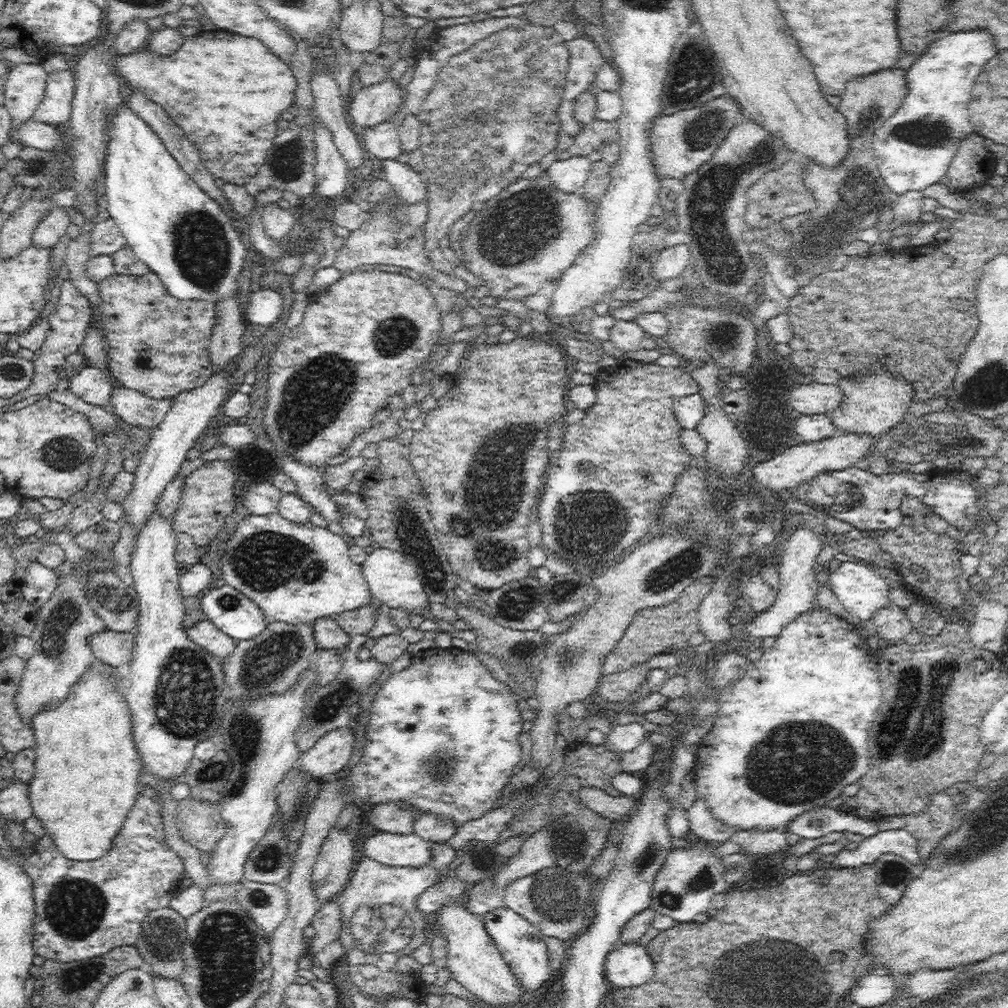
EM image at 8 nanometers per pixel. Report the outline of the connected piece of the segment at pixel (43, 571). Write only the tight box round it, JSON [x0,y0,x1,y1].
[22,562,58,610]

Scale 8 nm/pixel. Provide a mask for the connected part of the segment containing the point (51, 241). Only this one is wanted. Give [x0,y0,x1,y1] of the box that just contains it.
[32,206,72,247]

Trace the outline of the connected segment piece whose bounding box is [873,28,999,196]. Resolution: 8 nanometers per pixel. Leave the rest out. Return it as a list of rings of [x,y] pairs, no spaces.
[[[962,30],[952,32],[944,38],[932,41],[926,52],[916,59],[907,70],[908,95],[902,106],[873,136],[873,149],[877,169],[893,196],[909,191],[924,191],[936,184],[948,172],[950,162],[956,156],[962,140],[975,133],[969,120],[969,102],[972,86],[988,60],[997,56],[998,48],[993,36],[987,30]]]

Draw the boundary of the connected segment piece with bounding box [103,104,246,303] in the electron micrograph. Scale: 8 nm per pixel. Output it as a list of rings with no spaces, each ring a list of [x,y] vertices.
[[[124,105],[107,119],[108,146],[106,146],[105,166],[107,211],[117,222],[122,236],[135,252],[135,255],[147,264],[150,271],[156,273],[166,290],[180,300],[205,300],[220,302],[224,298],[234,298],[239,292],[238,276],[242,272],[246,245],[232,225],[233,219],[222,211],[206,192],[195,184],[192,176],[185,172],[180,163],[168,152],[160,137],[144,123],[136,113]]]

